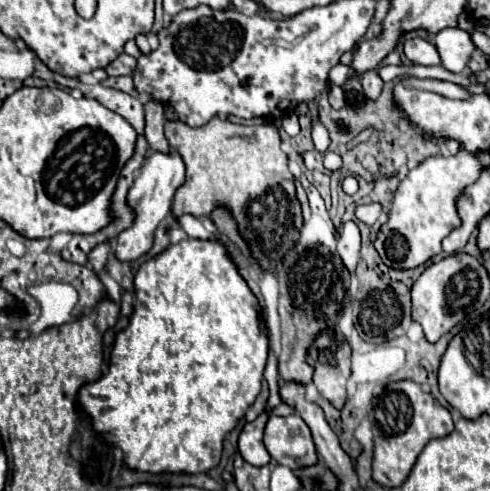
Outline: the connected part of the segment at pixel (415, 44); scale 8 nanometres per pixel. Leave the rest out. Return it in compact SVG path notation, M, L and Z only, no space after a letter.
M406 40L404 42L404 54L412 64L422 66L438 66L440 56L436 56L436 46L430 40Z

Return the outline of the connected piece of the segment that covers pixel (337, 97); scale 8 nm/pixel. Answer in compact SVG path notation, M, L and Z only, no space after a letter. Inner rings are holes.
M330 86L330 104L332 104L332 108L336 108L336 110L340 110L344 104L346 104L346 100L344 100L344 92L342 92L342 88L340 86Z

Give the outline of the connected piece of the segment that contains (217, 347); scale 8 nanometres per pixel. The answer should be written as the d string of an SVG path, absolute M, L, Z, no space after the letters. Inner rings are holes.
M182 240L170 246L166 252L158 254L156 258L144 262L134 280L136 286L136 304L134 314L126 330L116 336L114 342L114 358L110 356L108 372L98 378L96 382L88 382L78 390L78 410L82 410L92 424L92 430L114 448L124 452L124 464L132 470L150 472L150 474L200 474L208 472L220 462L222 456L222 442L226 434L230 434L236 422L246 414L246 410L254 404L256 396L260 394L262 374L268 360L268 338L264 336L264 324L260 316L260 306L256 296L250 292L248 284L236 270L236 262L226 256L224 244L218 242L204 242L204 240Z

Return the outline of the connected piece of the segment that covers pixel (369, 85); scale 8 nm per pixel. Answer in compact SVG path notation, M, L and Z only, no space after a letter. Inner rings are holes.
M376 70L366 72L366 100L376 100L382 92L382 78L378 76Z

